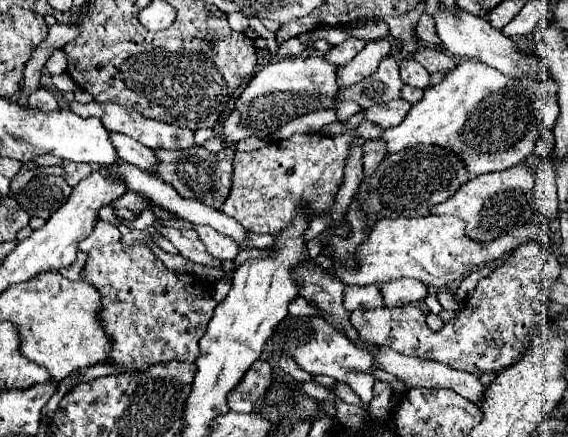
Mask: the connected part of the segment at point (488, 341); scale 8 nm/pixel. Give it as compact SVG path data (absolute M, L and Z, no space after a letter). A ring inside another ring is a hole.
M538 241L522 243L492 275L478 281L466 307L436 333L426 325L426 315L416 305L394 309L356 309L350 313L350 323L366 343L386 345L402 355L436 359L438 363L446 363L458 371L498 373L506 365L512 365L512 361L516 361L530 345L530 331L534 327L548 325L552 319L550 315L544 315L546 309L539 299L539 295L548 296L548 292L537 286L544 265L546 255Z

